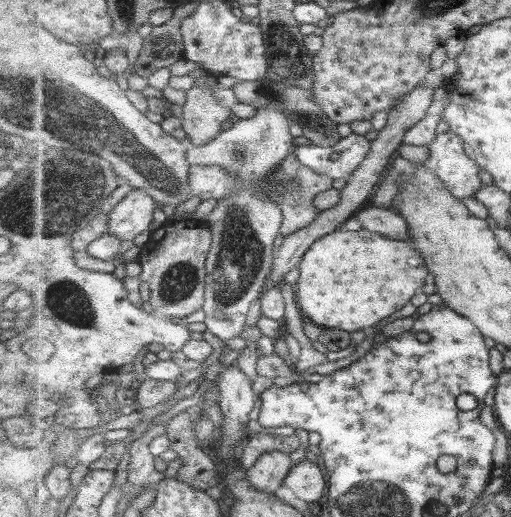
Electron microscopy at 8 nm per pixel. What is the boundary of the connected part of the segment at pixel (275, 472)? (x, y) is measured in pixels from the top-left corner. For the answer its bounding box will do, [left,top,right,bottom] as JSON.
[249,451,293,493]

